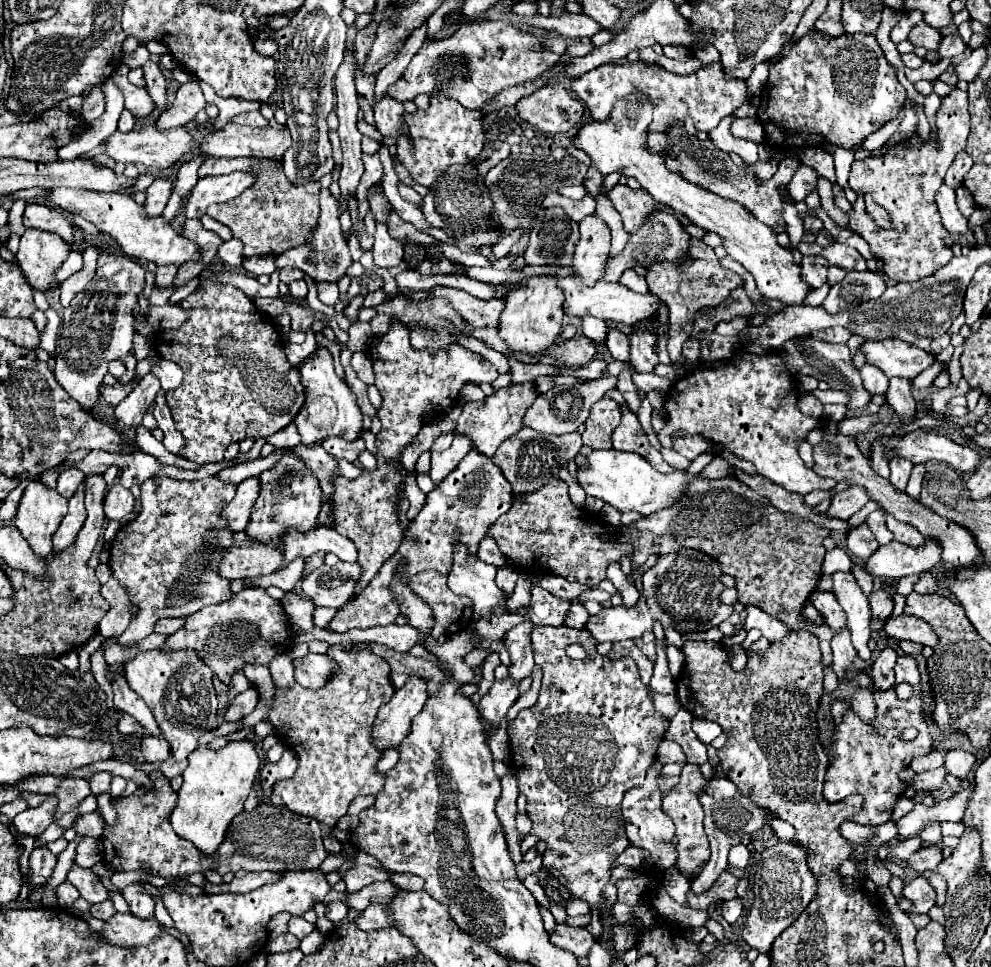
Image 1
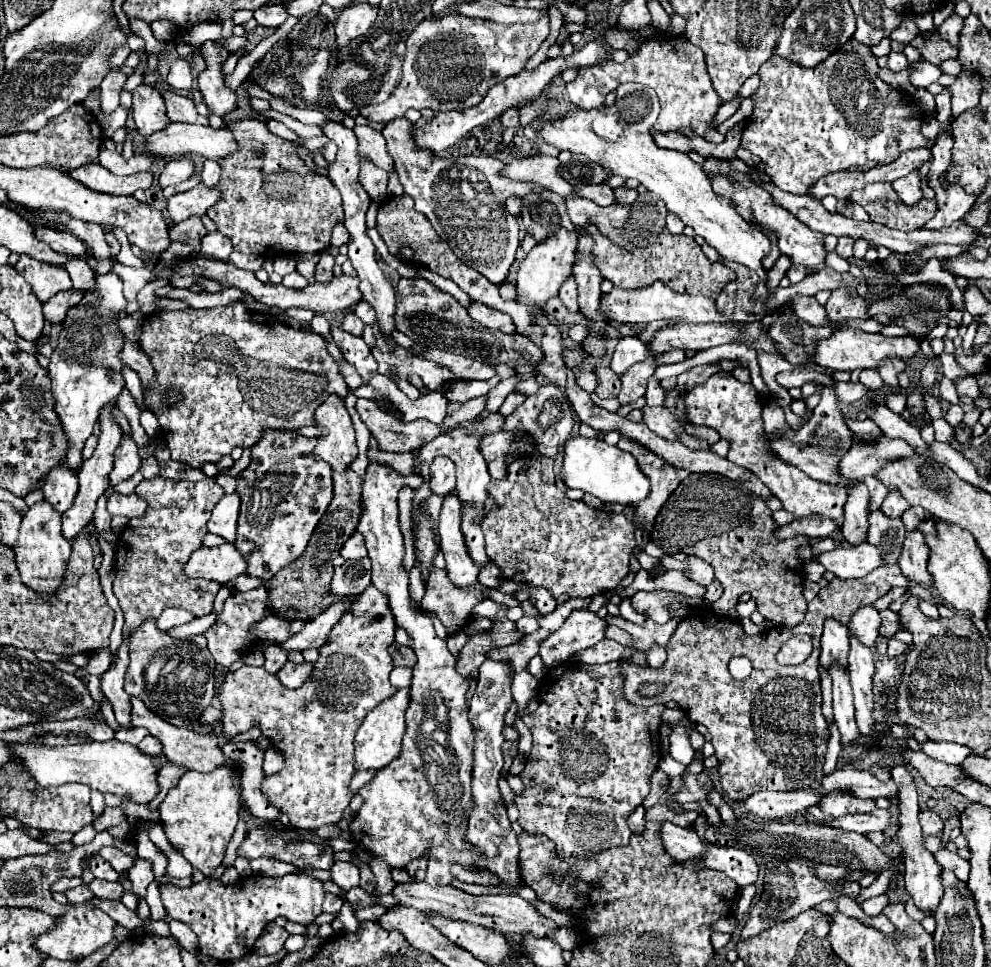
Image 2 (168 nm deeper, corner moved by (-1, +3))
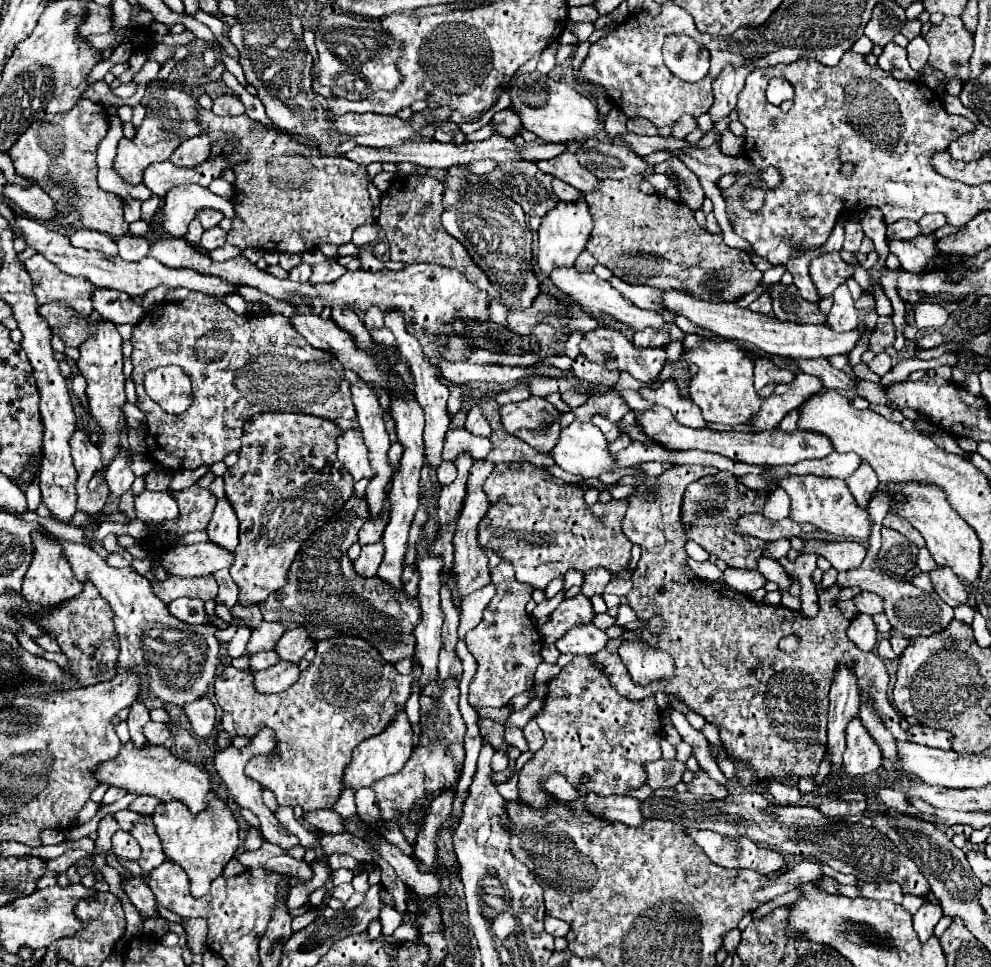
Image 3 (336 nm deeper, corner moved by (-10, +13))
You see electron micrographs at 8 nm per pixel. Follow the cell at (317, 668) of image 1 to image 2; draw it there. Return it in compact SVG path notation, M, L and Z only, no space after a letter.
M288 661L288 663L276 673L276 677L278 677L280 683L284 683L288 689L298 689L300 685L306 683L306 679L310 677L312 669L314 669L314 663L304 661L304 663L296 665L296 663Z

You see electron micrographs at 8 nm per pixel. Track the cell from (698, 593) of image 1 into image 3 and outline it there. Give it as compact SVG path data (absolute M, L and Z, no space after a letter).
M579 593L575 597L565 597L559 607L549 615L547 623L539 627L539 633L545 643L555 643L565 631L579 623L591 623L593 607L591 601Z

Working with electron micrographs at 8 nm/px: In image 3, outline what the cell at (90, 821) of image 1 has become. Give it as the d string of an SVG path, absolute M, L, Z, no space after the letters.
M143 795L143 797L137 797L137 799L129 805L129 809L131 809L131 811L137 811L137 813L153 815L153 811L155 811L155 807L157 807L159 803L161 803L159 799L149 797L149 795Z

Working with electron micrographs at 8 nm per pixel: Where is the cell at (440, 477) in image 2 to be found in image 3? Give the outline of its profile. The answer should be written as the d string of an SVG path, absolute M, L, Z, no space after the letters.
M441 463L441 467L437 469L437 483L439 485L449 485L455 479L455 467L453 463Z

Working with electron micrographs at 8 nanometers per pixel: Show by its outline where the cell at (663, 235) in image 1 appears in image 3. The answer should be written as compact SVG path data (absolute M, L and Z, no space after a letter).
M553 179L553 189L555 189L555 195L561 199L561 201L575 201L579 197L579 191L559 179Z

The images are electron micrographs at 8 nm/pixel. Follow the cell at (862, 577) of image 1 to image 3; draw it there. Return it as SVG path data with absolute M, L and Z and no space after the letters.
M967 604L958 605L958 607L954 608L955 611L955 619L963 622L967 625L972 625L975 610Z

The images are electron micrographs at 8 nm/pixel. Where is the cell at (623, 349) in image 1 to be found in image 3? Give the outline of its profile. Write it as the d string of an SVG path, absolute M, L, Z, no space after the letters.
M641 329L633 335L633 345L637 349L645 349L645 347L665 347L669 343L669 333L667 331L657 331L657 329Z

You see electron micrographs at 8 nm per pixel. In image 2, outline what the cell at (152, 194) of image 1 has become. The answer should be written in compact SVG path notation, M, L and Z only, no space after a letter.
M184 157L182 159L174 159L174 161L166 163L162 173L158 175L158 183L164 189L168 185L174 185L174 183L190 179L192 173L194 173L194 163L190 159L184 159Z

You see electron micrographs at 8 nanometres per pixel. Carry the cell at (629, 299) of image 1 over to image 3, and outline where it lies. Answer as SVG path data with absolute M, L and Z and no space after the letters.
M663 291L663 303L669 311L675 311L695 325L701 325L705 329L715 331L721 337L739 339L757 345L761 351L769 355L779 357L791 357L791 359L817 359L817 357L831 357L831 355L847 355L863 335L863 329L853 329L845 333L837 333L829 329L827 325L797 325L797 323L783 323L775 317L767 317L763 313L753 313L751 309L735 307L735 303L707 303L701 299L695 299L693 295L681 293L681 291Z

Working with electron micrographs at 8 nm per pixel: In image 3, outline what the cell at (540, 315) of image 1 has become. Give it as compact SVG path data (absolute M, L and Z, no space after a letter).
M581 193L575 203L565 203L559 201L551 211L541 221L539 227L539 251L537 251L537 263L545 275L551 273L555 267L573 267L577 255L585 249L585 243L589 239L593 227L593 219L585 201L585 195Z

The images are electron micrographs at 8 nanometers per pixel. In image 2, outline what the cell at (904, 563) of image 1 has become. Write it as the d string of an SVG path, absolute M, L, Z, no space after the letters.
M862 543L848 549L836 547L834 551L820 553L814 559L822 563L826 571L832 571L840 579L860 579L884 565L882 551L870 543Z

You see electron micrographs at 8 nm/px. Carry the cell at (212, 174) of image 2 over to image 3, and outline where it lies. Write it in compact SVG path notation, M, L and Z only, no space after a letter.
M221 177L221 179L215 179L211 185L209 185L209 191L211 193L215 193L215 195L219 195L219 197L223 197L223 199L231 199L231 195L233 195L233 187Z

